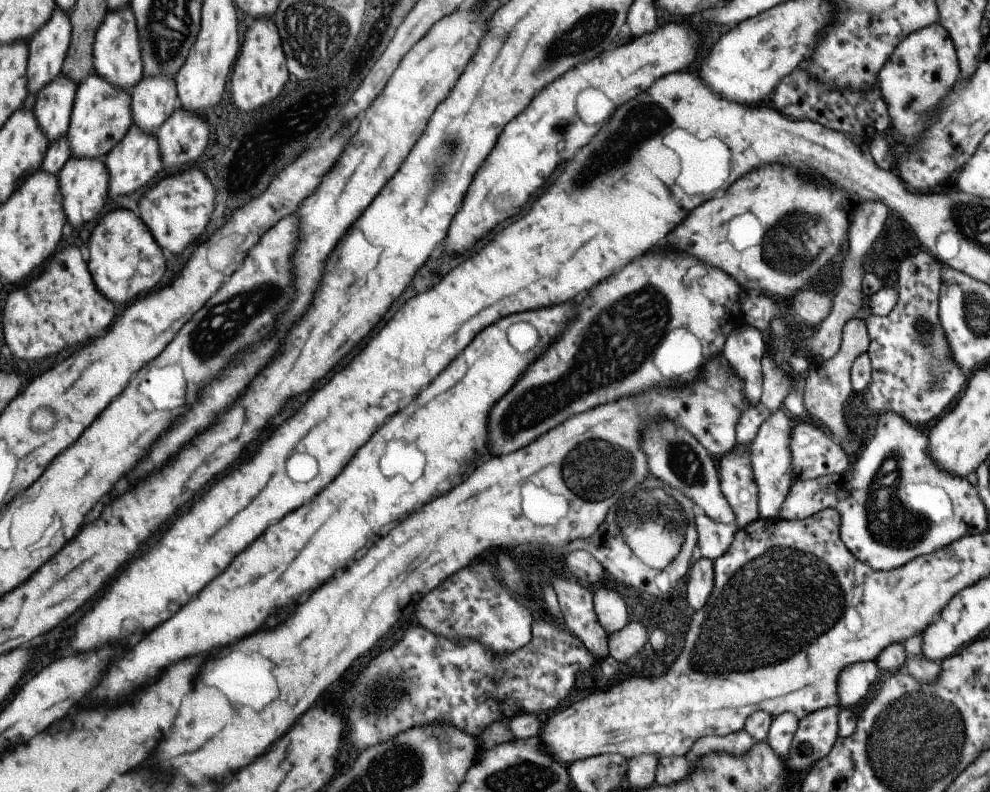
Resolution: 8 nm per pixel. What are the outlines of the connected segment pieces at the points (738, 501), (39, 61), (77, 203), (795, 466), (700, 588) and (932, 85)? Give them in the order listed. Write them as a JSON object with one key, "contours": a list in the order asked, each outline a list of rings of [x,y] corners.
{"contours":[[[[733,448],[725,452],[718,460],[719,484],[721,494],[725,497],[731,512],[735,514],[735,523],[740,529],[758,518],[757,514],[757,487],[753,480],[753,471],[749,464],[749,450],[735,452]]],[[[54,8],[49,20],[27,40],[27,93],[36,94],[60,74],[71,40],[68,13]]],[[[70,156],[61,166],[57,174],[59,192],[61,194],[63,214],[66,222],[73,228],[81,228],[83,224],[97,218],[103,210],[105,198],[108,198],[109,174],[103,158],[73,158]]],[[[793,422],[791,432],[789,432],[789,452],[791,452],[792,482],[843,472],[850,460],[825,433],[817,430],[815,426],[807,426],[801,422]]],[[[701,557],[689,568],[688,576],[683,581],[686,585],[687,602],[693,610],[699,610],[707,600],[711,592],[711,580],[713,580],[712,562]]],[[[931,24],[908,34],[897,44],[889,58],[881,66],[877,84],[881,98],[887,106],[891,128],[899,134],[899,142],[911,144],[925,128],[927,118],[933,114],[933,106],[941,106],[944,98],[958,82],[957,58],[949,34],[940,24]]]]}

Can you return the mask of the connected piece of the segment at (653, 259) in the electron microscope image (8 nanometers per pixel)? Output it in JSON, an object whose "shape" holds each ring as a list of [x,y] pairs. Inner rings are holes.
{"shape":[[[645,254],[635,258],[629,266],[611,274],[609,280],[599,282],[589,290],[579,302],[575,312],[577,318],[569,322],[559,340],[555,340],[525,370],[505,398],[497,400],[497,406],[493,406],[493,412],[489,414],[491,450],[497,454],[519,450],[569,416],[623,396],[633,396],[659,386],[679,388],[693,384],[698,373],[706,373],[714,365],[727,335],[736,332],[743,322],[737,316],[740,314],[738,294],[741,291],[741,286],[729,274],[683,254]],[[669,326],[689,330],[699,340],[702,353],[701,366],[675,380],[661,378],[649,360],[651,350],[657,347],[659,338],[669,331]]]}

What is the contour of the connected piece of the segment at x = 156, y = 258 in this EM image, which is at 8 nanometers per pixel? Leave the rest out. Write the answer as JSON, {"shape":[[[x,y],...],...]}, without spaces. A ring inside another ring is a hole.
{"shape":[[[113,210],[99,218],[99,224],[91,232],[87,268],[101,296],[113,304],[127,304],[159,284],[165,272],[165,258],[140,217],[129,210]]]}

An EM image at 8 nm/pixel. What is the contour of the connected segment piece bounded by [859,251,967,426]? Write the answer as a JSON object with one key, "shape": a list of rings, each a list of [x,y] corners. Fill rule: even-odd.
{"shape":[[[917,252],[894,264],[891,282],[897,291],[897,304],[887,316],[871,315],[864,319],[870,337],[866,352],[871,380],[867,392],[859,398],[873,414],[891,410],[911,426],[927,424],[950,408],[949,404],[967,382],[951,360],[945,334],[937,320],[939,272],[941,264],[929,252]]]}

